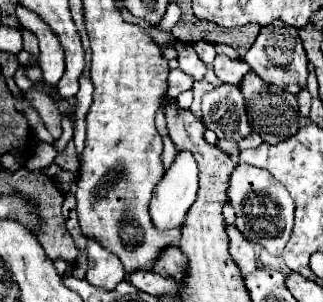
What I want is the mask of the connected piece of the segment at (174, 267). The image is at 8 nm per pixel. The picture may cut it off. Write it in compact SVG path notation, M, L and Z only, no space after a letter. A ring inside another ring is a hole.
M168 246L158 254L158 258L152 266L152 272L160 274L160 276L174 276L176 282L180 284L180 280L184 278L184 268L186 266L188 264L186 264L180 248L178 246Z

